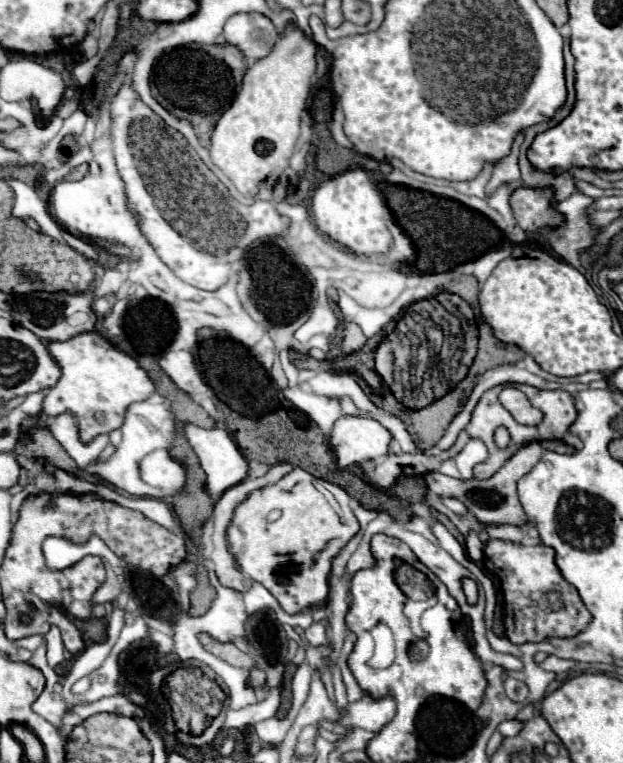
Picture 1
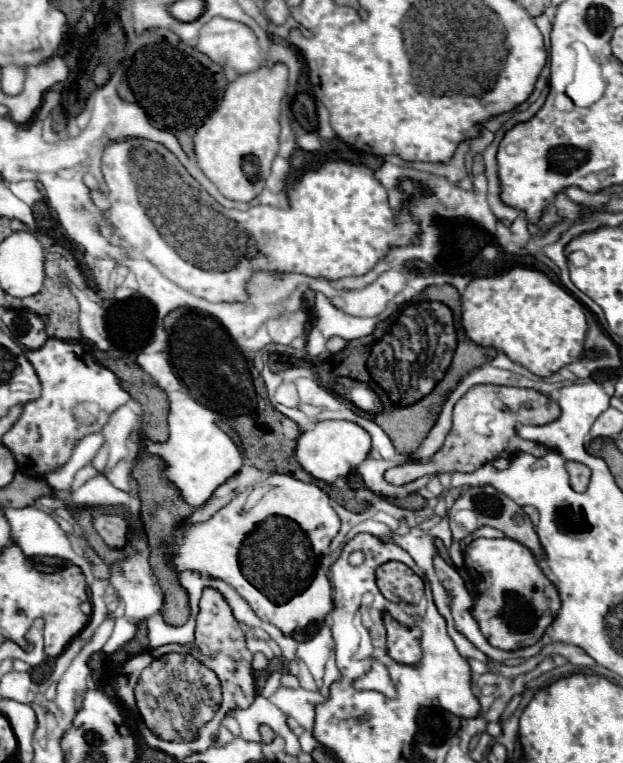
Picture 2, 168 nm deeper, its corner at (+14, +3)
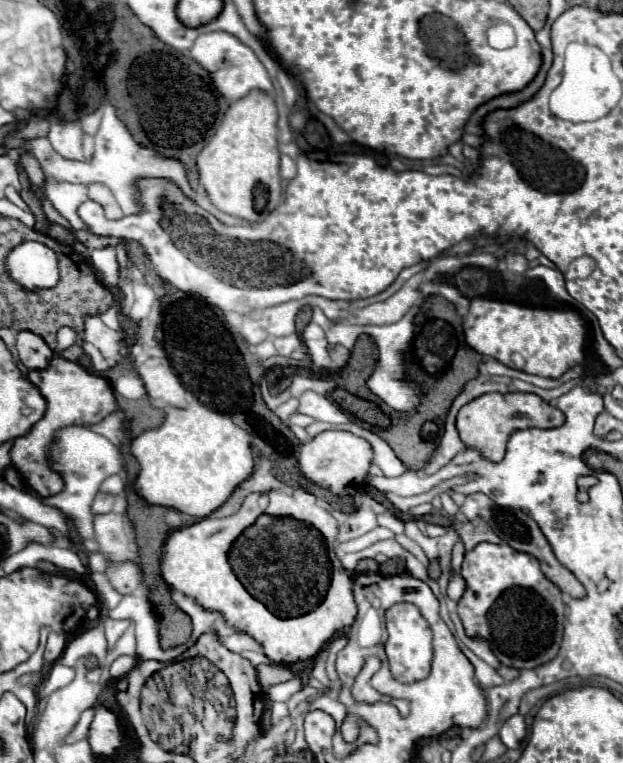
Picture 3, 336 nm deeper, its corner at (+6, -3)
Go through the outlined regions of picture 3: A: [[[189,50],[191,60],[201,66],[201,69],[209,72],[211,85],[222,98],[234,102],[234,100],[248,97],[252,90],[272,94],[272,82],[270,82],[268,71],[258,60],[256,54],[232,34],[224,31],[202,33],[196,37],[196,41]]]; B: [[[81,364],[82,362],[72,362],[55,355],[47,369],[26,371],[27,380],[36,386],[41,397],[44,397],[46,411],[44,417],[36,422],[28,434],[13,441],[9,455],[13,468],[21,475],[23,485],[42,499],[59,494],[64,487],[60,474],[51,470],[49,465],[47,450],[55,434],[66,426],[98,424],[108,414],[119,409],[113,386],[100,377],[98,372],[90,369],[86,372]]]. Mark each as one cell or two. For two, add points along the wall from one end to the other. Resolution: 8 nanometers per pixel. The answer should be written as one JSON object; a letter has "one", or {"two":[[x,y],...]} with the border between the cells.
{"A":"one","B":"one"}

